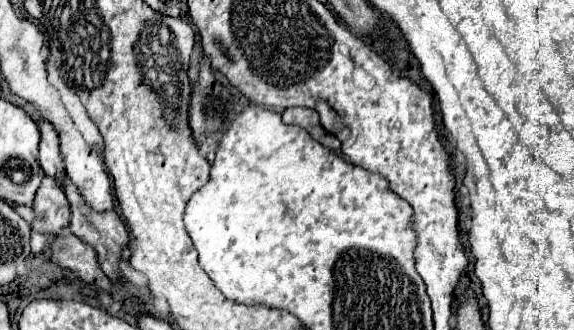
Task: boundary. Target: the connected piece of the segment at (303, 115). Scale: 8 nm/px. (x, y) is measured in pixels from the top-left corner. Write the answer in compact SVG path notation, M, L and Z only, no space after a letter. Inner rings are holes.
M288 108L288 110L284 110L282 116L284 116L284 122L286 124L302 126L314 140L318 140L326 148L330 148L333 151L340 150L340 140L336 140L332 134L326 134L326 130L322 128L322 124L318 120L318 112L316 110L308 110L308 108Z

